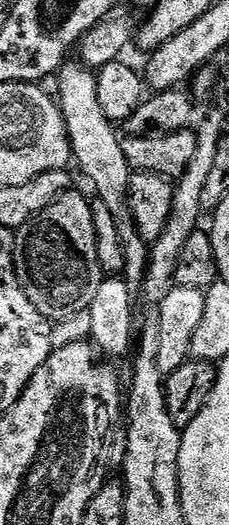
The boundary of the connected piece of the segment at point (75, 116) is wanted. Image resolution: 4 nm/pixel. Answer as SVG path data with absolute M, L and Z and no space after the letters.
M70 59L58 70L58 93L56 104L62 110L62 118L66 124L66 133L70 137L70 152L73 164L94 184L97 200L112 211L112 219L116 219L116 231L120 231L120 239L124 247L126 268L124 277L127 282L141 282L146 276L150 259L148 242L142 238L138 223L134 219L134 210L130 203L130 179L132 170L124 155L123 138L118 137L115 122L104 115L100 107L100 94L96 91L98 79L95 70L87 69L81 60Z

